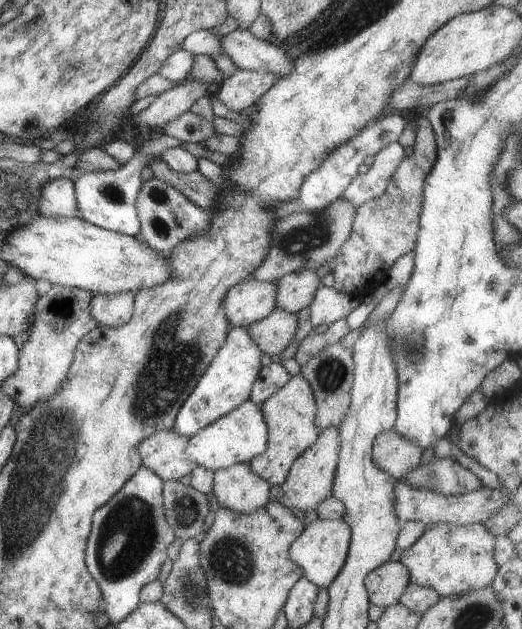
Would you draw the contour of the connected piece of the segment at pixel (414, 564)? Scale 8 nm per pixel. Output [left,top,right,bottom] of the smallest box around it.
[400,523,498,597]

